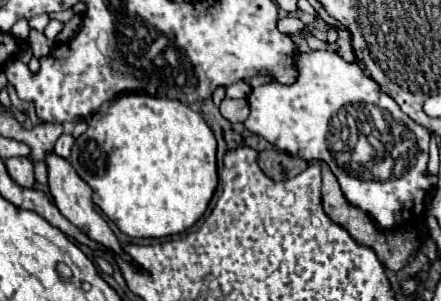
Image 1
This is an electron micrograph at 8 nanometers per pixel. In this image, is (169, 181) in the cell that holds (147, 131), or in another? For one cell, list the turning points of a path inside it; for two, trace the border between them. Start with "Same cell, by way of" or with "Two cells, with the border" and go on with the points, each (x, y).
Same cell, by way of (152, 172)

